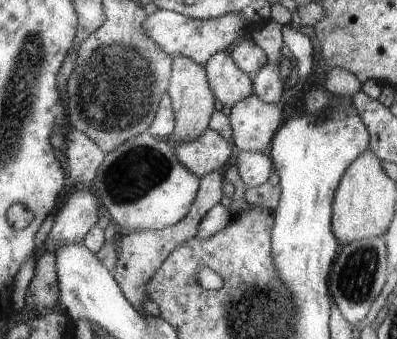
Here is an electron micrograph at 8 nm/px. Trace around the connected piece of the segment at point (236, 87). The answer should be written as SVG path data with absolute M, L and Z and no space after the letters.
M218 51L206 65L216 98L233 107L254 93L254 78L237 65L232 53Z

